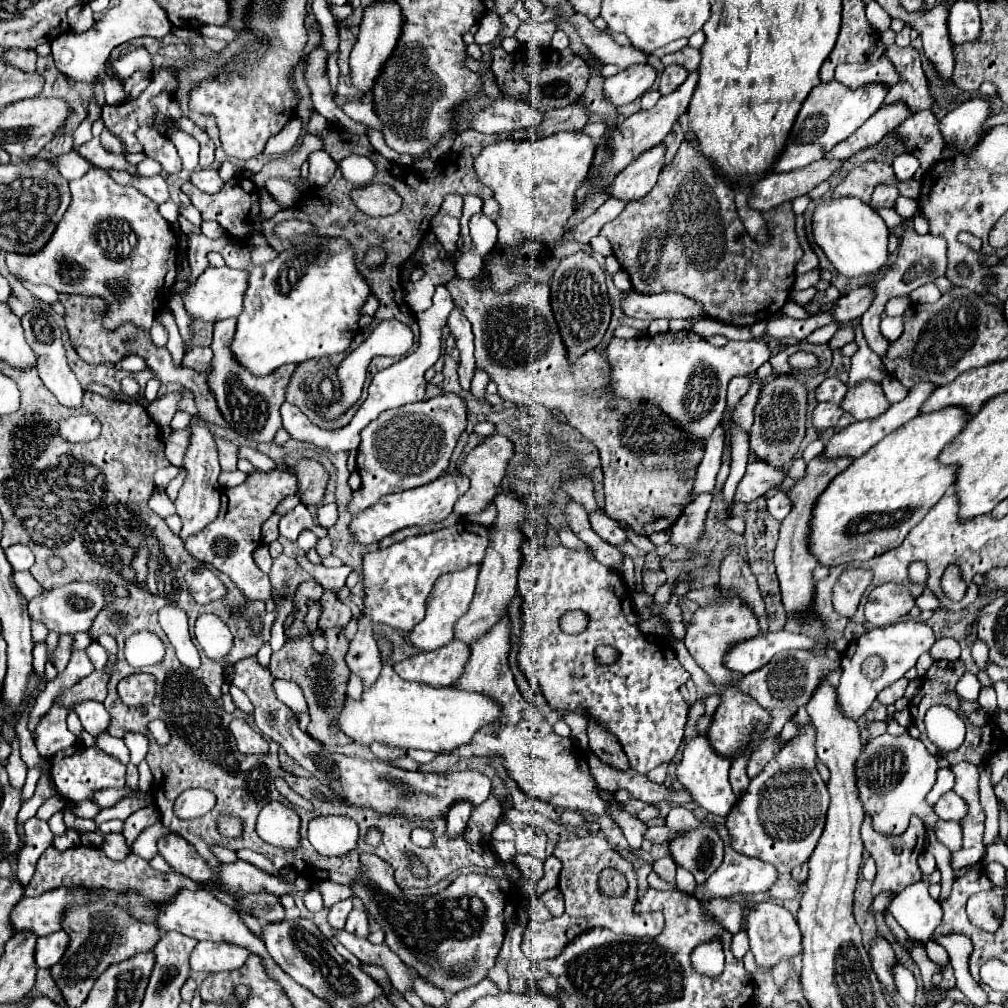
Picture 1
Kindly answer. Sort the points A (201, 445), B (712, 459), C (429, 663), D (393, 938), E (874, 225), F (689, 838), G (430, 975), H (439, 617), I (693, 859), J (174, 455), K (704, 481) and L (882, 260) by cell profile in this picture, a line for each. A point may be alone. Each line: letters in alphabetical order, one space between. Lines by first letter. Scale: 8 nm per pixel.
A
B K
C
D G
E L
F I
H
J

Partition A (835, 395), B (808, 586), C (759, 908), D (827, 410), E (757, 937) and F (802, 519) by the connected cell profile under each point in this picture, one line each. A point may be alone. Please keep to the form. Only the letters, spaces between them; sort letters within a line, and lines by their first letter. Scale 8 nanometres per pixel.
A
B F
C E
D

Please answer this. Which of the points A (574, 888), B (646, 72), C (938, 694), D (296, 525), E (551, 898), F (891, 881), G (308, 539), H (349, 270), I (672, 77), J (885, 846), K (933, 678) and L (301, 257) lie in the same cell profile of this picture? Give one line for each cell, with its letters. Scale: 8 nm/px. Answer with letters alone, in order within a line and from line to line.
A
B
C K
D
E
F J
G
H L
I

